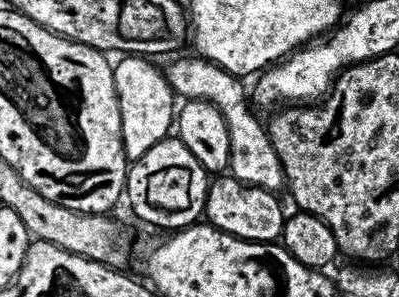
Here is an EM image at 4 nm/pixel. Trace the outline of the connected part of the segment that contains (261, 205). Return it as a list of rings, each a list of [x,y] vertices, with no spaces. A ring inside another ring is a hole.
[[[217,175],[210,180],[203,217],[227,235],[268,245],[280,238],[287,216],[287,209],[277,197],[280,196],[272,189],[248,185],[232,175]]]

